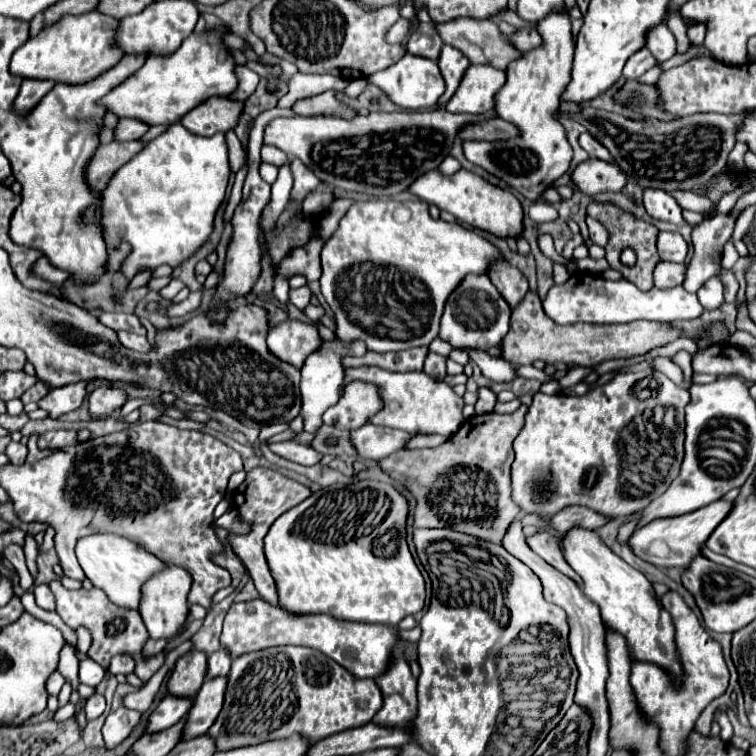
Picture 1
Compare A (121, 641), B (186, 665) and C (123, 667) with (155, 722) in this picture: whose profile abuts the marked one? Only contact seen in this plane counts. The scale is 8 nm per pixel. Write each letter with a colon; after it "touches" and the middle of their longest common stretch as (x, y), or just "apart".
A: apart
B: touches (180, 696)
C: apart

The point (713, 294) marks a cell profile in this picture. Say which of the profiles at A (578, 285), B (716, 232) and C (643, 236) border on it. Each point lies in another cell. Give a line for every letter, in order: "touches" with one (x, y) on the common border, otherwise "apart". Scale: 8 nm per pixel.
A: touches (698, 301)
B: touches (721, 283)
C: apart

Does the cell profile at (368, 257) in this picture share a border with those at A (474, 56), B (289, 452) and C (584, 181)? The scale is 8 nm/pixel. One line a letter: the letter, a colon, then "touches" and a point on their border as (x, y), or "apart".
A: apart
B: apart
C: apart

